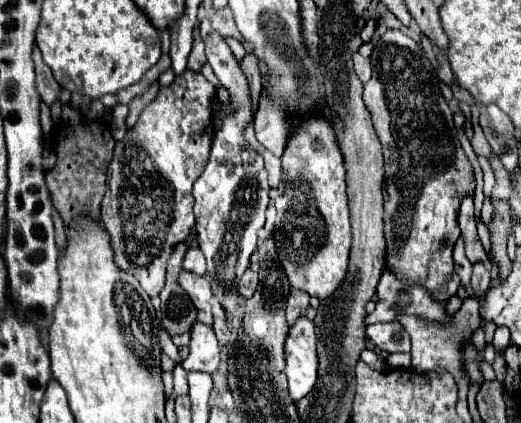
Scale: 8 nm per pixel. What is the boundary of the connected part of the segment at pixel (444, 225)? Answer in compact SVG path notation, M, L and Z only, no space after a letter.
M389 29L373 49L373 75L363 85L363 101L371 113L373 127L385 155L385 241L387 241L387 267L405 285L419 285L431 293L437 301L447 301L459 289L459 277L453 271L451 251L461 236L457 225L457 213L461 199L473 195L475 173L467 159L457 129L453 125L453 113L441 95L439 79L423 49L401 31Z

